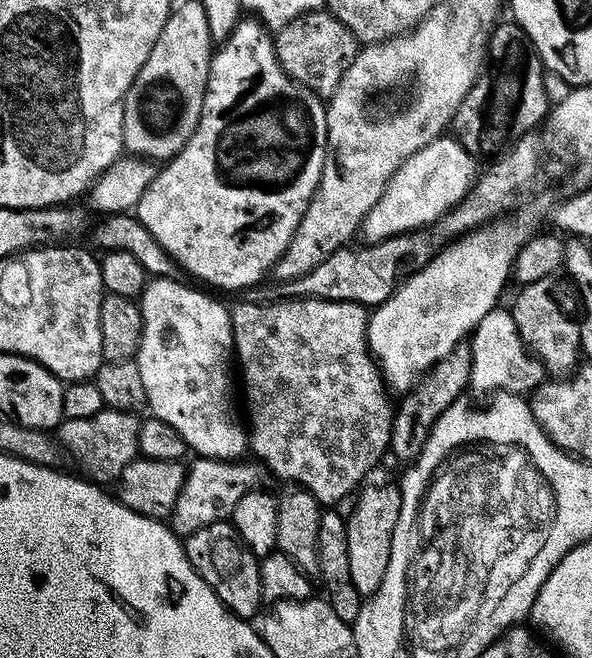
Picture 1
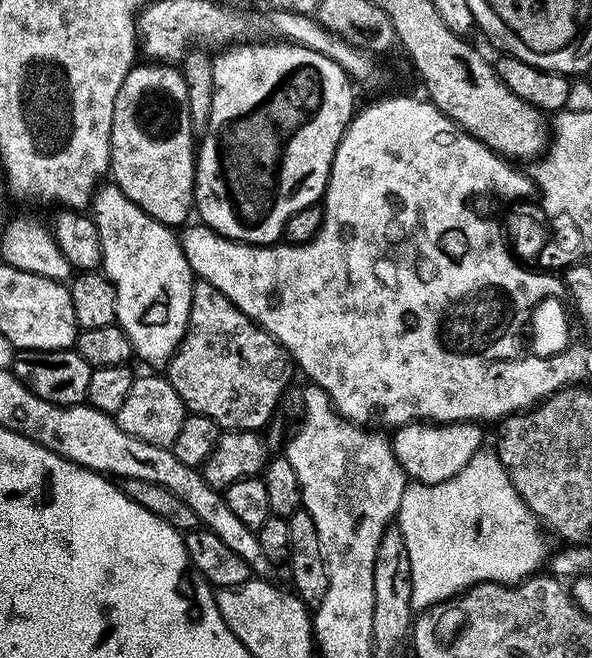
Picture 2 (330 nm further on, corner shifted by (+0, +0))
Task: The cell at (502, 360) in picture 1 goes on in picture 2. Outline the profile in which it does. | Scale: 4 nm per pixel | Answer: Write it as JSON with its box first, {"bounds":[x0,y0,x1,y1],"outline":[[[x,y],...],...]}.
{"bounds":[391,422,484,484],"outline":[[[413,422],[411,424],[402,424],[395,429],[396,436],[391,437],[392,449],[396,455],[396,461],[402,466],[405,477],[409,481],[419,482],[421,484],[437,484],[446,478],[450,478],[454,474],[458,474],[458,470],[462,470],[462,466],[466,466],[466,462],[470,462],[470,458],[474,458],[474,454],[481,451],[484,440],[484,432],[479,423],[469,422],[466,424],[442,424],[435,425],[431,422]]]}

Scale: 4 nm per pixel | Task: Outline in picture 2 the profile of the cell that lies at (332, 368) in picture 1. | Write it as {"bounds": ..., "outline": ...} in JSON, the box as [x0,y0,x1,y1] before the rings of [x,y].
{"bounds":[166,279,292,432],"outline":[[[197,279],[193,283],[188,325],[176,353],[166,365],[166,378],[174,390],[178,390],[189,413],[197,412],[210,418],[221,430],[237,428],[255,432],[263,429],[263,424],[275,414],[292,380],[292,372],[292,357],[266,329],[258,327],[250,317],[242,314],[242,310],[238,310],[226,294],[214,290],[210,282]]]}

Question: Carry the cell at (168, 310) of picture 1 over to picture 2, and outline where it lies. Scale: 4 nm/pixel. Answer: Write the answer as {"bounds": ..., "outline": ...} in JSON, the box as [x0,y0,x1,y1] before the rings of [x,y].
{"bounds":[90,182,194,365],"outline":[[[115,182],[101,183],[92,193],[90,215],[98,226],[98,238],[102,246],[102,271],[116,288],[118,298],[116,323],[122,330],[126,330],[133,353],[137,357],[141,356],[148,364],[167,365],[182,342],[188,325],[194,283],[192,267],[188,265],[177,233],[172,233],[175,231],[169,225],[160,224],[147,216],[137,204],[126,198],[126,194],[122,194],[122,190]]]}

